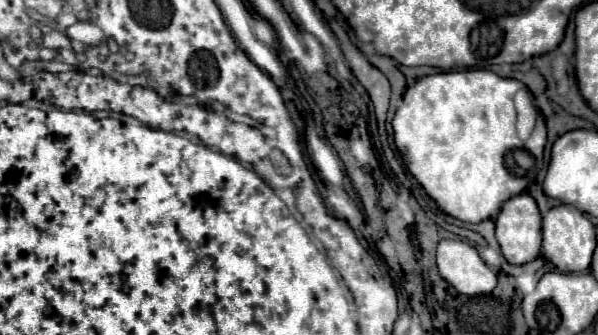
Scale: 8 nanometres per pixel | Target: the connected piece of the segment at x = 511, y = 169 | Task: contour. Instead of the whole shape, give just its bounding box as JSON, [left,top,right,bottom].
[391,69,547,224]

